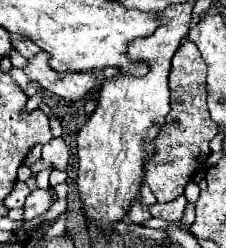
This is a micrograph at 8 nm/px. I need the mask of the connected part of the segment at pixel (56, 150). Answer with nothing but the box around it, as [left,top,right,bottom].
[43,137,67,171]

